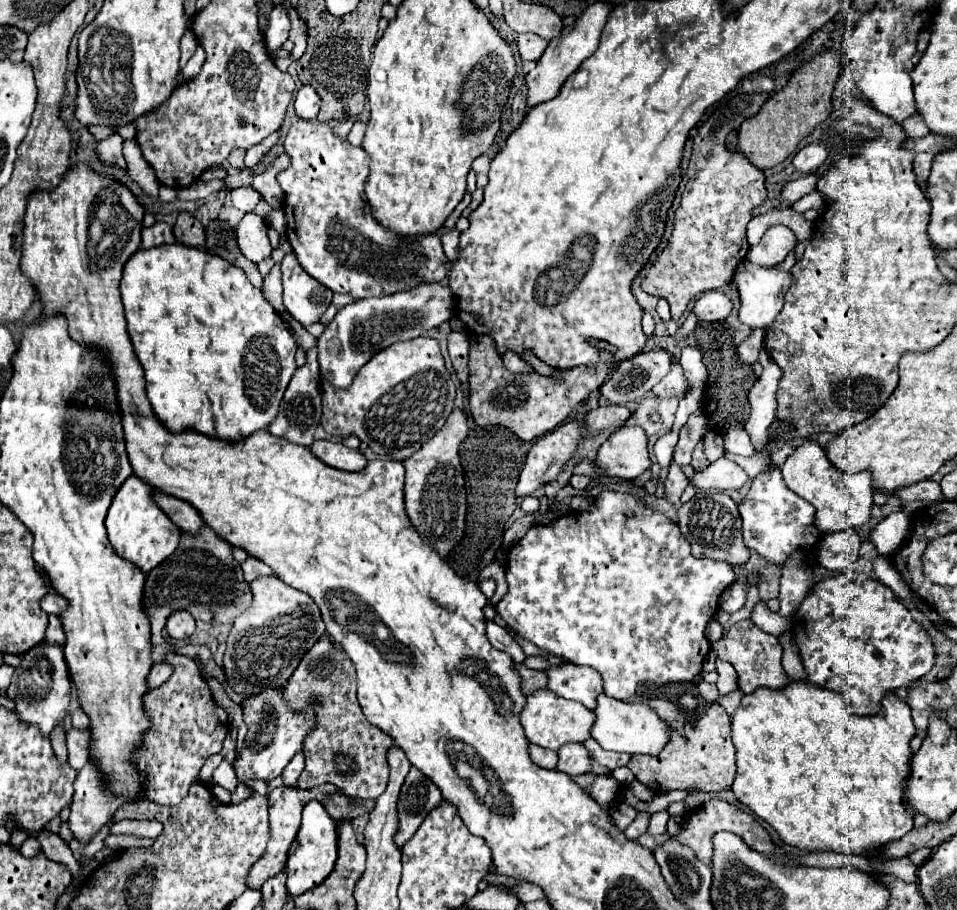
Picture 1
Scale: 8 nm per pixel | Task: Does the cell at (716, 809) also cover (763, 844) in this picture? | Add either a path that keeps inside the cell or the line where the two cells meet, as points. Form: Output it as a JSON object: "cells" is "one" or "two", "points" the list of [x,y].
{"cells":"one","points":[[744,818]]}

